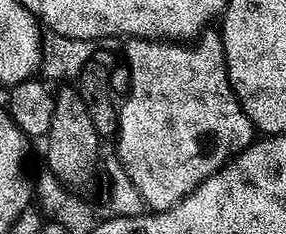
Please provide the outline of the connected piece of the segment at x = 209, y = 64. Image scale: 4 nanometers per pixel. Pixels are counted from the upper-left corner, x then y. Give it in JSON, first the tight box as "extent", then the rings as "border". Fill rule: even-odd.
{"extent":[116,30,256,212],"border":[[[207,30],[193,42],[130,38],[125,41],[125,44],[126,64],[130,67],[130,93],[127,94],[126,101],[121,101],[118,104],[118,131],[116,133],[116,141],[118,140],[118,160],[122,163],[121,171],[130,179],[132,186],[136,186],[143,205],[149,211],[163,212],[172,206],[176,206],[176,202],[180,202],[189,192],[196,190],[196,186],[200,182],[204,182],[204,178],[216,174],[216,170],[220,170],[228,161],[239,156],[244,149],[249,148],[256,139],[256,129],[253,122],[244,114],[244,110],[240,106],[240,102],[230,85],[222,37],[217,31]]]}

